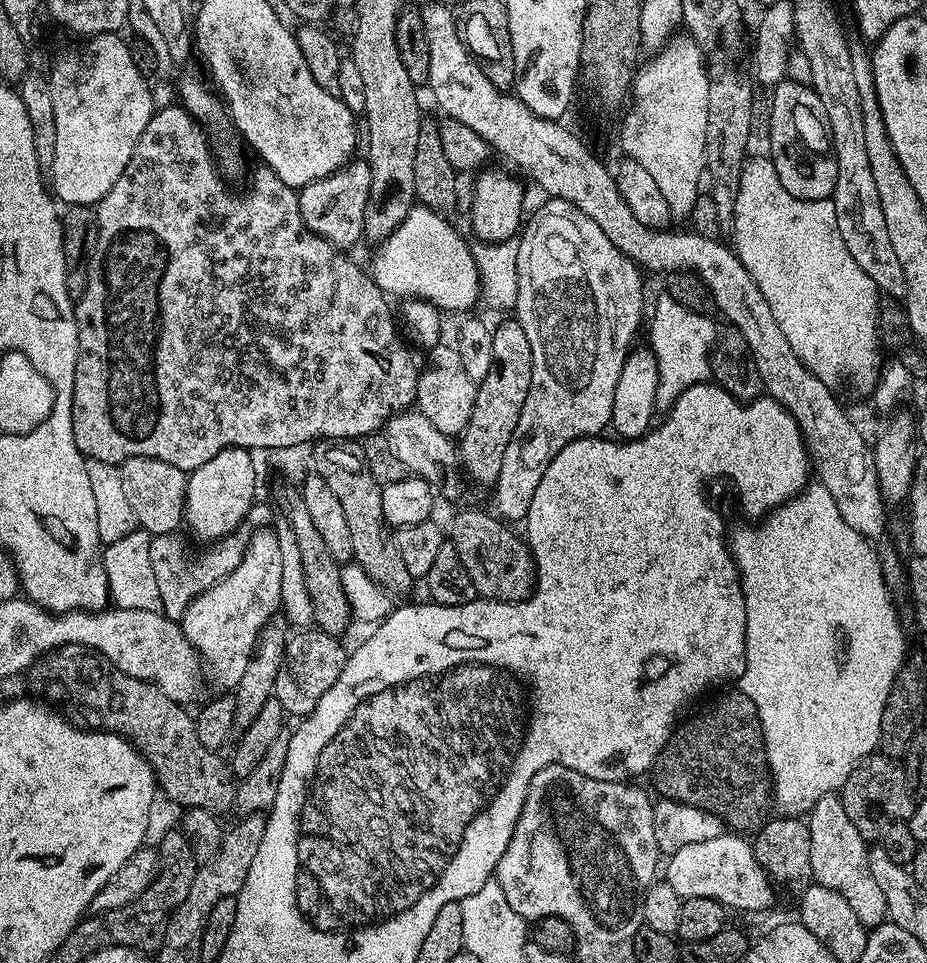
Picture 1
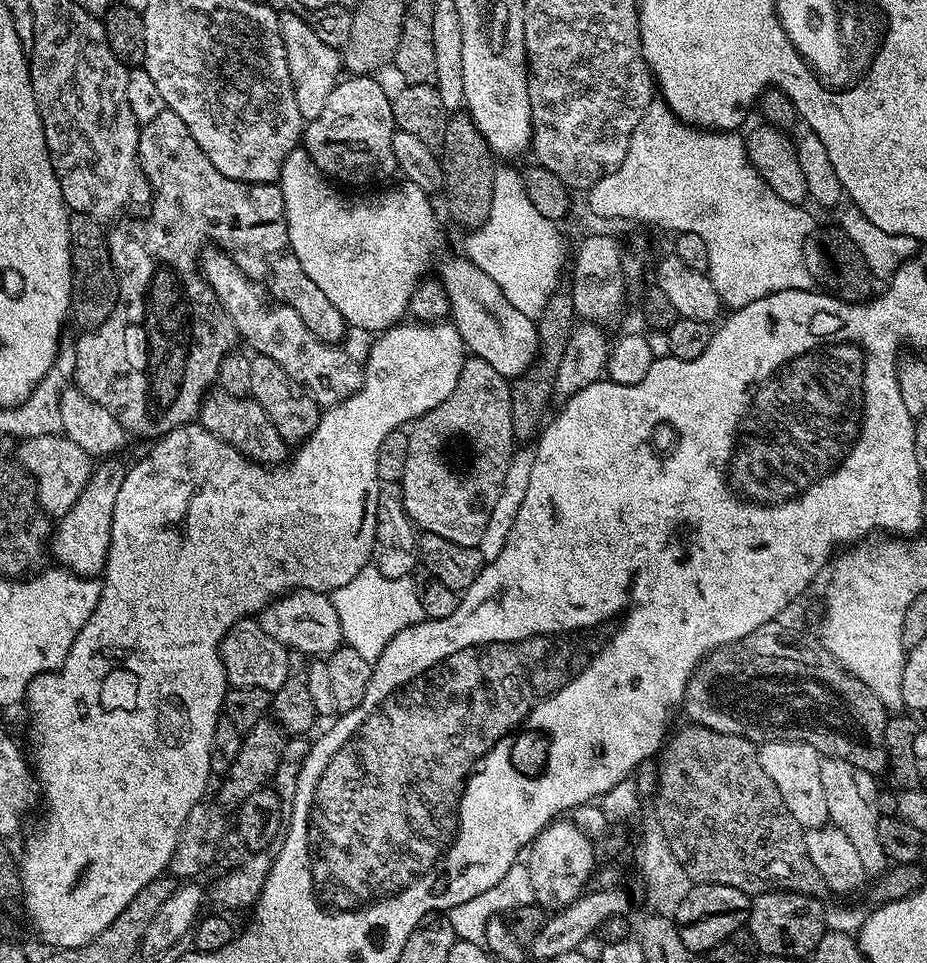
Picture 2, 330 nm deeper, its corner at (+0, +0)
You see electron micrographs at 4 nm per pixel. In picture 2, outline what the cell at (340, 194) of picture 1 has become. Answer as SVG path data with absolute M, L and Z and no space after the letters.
M352 74L341 79L334 90L330 90L330 98L326 98L326 110L322 110L318 118L307 121L304 129L302 147L308 151L320 172L341 185L372 184L375 180L388 180L392 175L395 177L398 172L392 145L392 133L398 128L392 120L393 97L378 81L372 79L376 78L368 74Z

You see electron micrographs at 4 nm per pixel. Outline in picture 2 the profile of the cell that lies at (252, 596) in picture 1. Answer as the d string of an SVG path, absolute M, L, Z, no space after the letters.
M292 590L271 602L264 604L258 619L262 630L270 634L292 652L303 652L312 658L320 658L341 647L343 641L342 626L331 599L323 592Z

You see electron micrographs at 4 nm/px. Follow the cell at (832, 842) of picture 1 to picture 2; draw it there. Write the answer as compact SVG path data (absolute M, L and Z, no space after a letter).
M769 740L759 749L760 761L774 786L778 786L778 794L782 794L782 802L786 802L786 810L794 814L801 828L823 828L829 823L826 810L826 794L822 791L821 754L806 742L797 740Z

